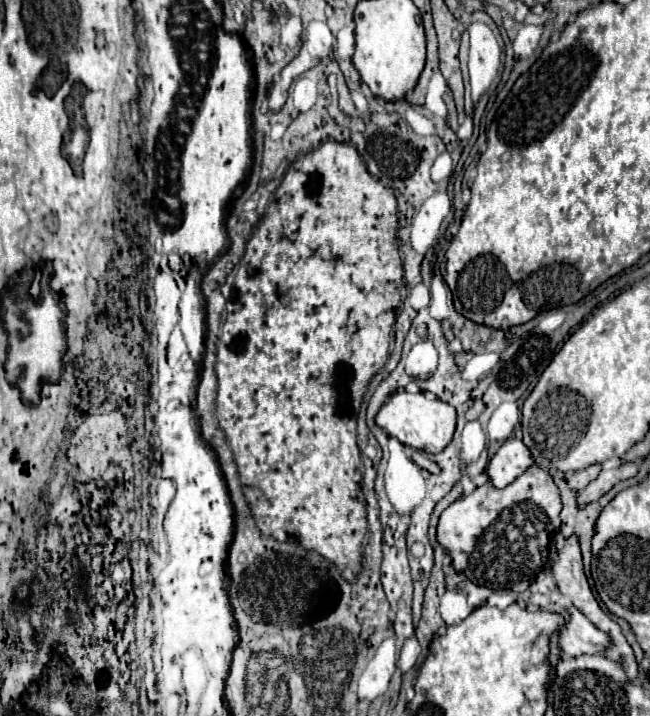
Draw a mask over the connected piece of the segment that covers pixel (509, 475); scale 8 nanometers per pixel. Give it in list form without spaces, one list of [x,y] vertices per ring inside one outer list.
[[[510,437],[490,459],[488,477],[494,487],[502,489],[532,465],[534,465],[534,459],[530,457],[530,449],[526,449],[522,439]]]

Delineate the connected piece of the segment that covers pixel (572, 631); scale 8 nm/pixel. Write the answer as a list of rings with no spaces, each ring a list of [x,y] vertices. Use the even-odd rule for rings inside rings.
[[[568,607],[568,613],[570,613],[570,621],[560,633],[562,653],[572,655],[572,657],[602,655],[606,653],[606,649],[612,647],[610,635],[594,627],[576,607]]]

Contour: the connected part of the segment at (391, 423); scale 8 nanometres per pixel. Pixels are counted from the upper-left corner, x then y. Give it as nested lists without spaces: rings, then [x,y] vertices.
[[[402,393],[390,395],[388,401],[376,415],[376,425],[382,427],[388,435],[396,437],[402,445],[426,451],[426,453],[440,453],[452,441],[456,429],[456,409],[444,403],[442,399],[430,397],[426,393]]]

